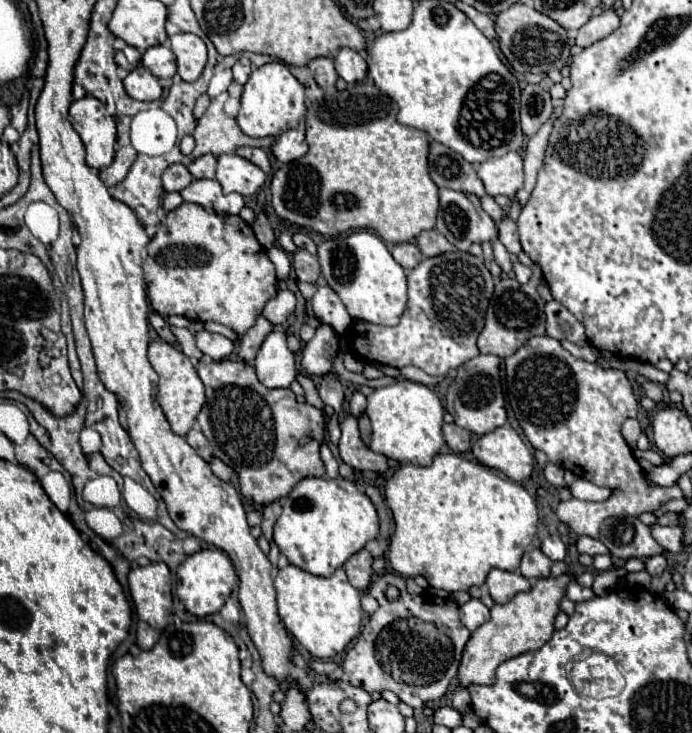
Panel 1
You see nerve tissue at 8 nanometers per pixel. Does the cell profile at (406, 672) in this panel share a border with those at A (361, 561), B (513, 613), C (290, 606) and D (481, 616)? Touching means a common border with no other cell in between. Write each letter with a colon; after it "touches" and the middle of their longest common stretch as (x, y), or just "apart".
A: touches (369, 583)
B: touches (461, 657)
C: touches (356, 636)
D: touches (462, 622)

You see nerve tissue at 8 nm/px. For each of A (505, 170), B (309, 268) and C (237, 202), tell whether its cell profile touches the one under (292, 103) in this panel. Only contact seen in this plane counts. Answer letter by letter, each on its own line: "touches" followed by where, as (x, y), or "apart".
A: apart
B: apart
C: apart

